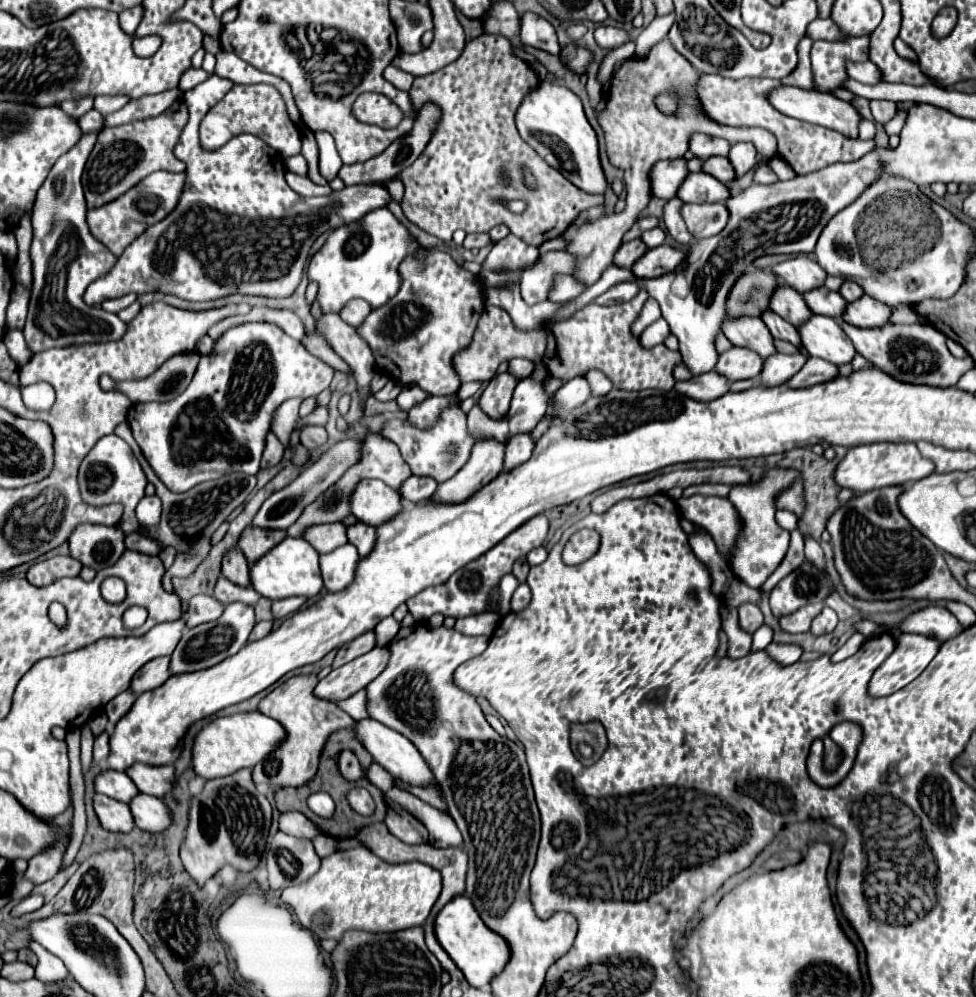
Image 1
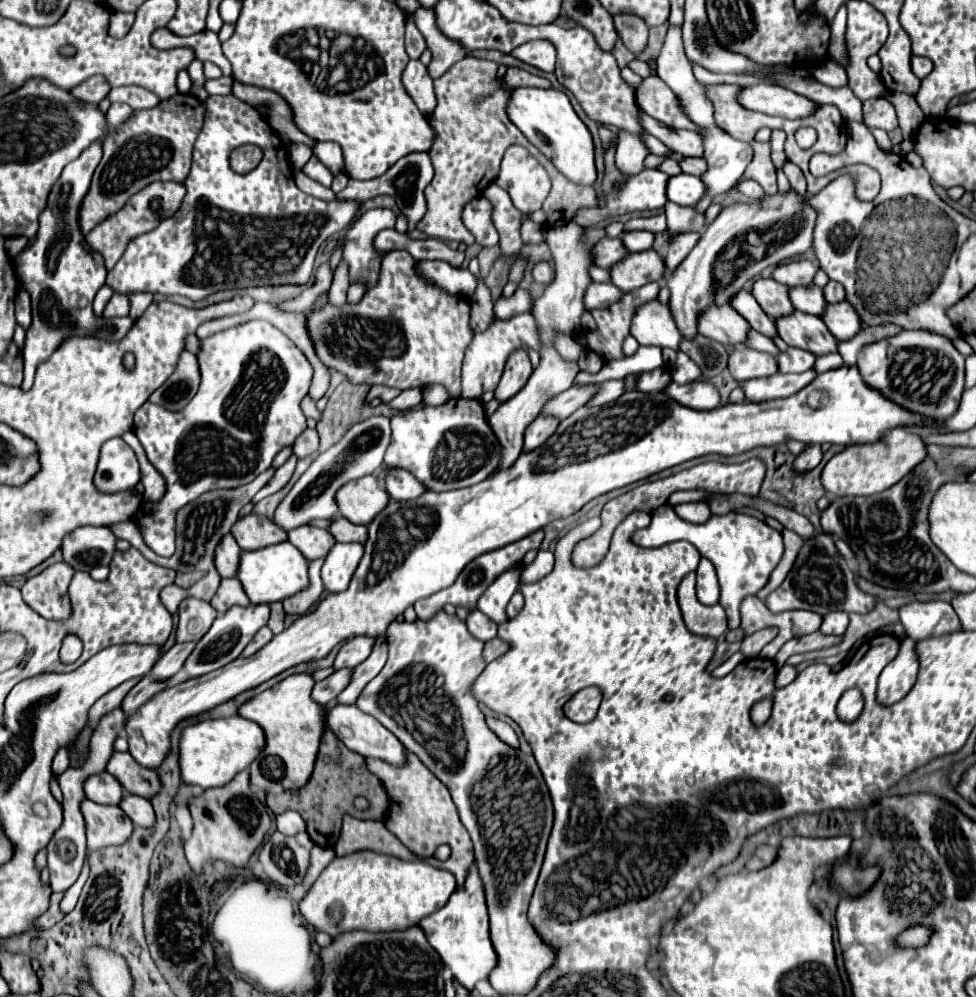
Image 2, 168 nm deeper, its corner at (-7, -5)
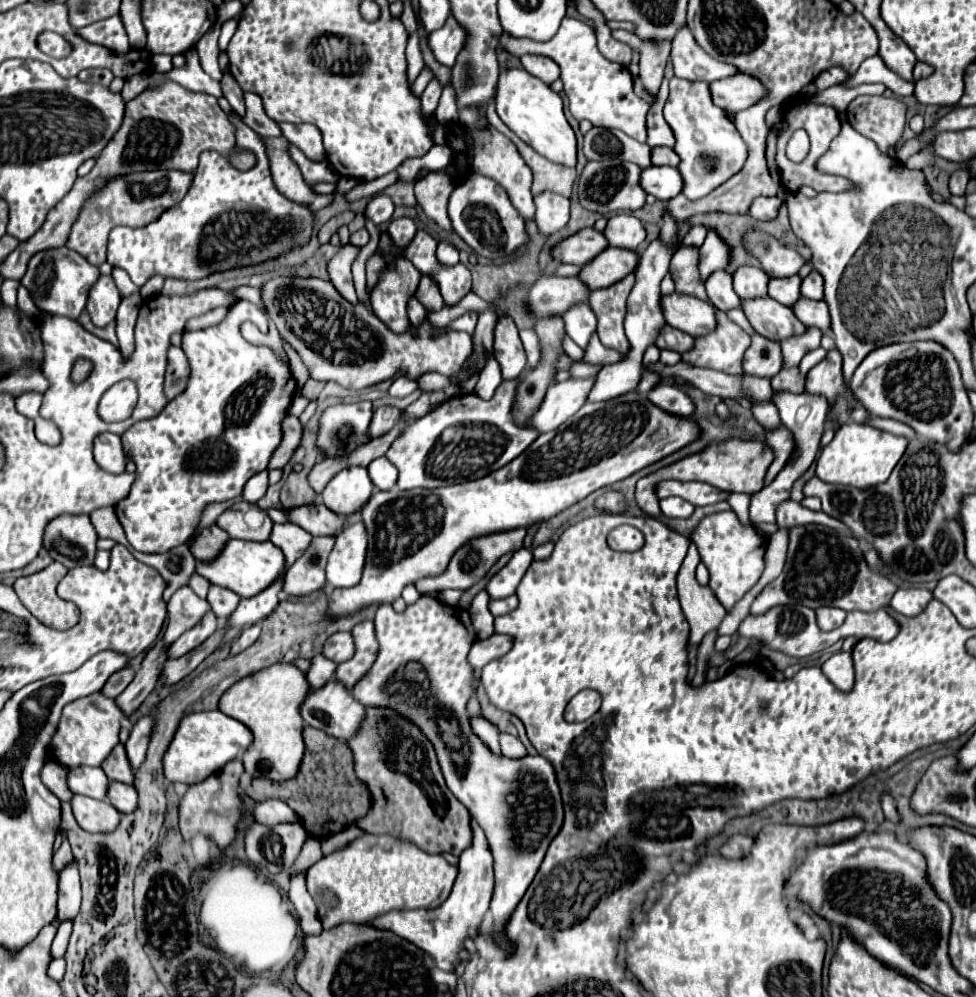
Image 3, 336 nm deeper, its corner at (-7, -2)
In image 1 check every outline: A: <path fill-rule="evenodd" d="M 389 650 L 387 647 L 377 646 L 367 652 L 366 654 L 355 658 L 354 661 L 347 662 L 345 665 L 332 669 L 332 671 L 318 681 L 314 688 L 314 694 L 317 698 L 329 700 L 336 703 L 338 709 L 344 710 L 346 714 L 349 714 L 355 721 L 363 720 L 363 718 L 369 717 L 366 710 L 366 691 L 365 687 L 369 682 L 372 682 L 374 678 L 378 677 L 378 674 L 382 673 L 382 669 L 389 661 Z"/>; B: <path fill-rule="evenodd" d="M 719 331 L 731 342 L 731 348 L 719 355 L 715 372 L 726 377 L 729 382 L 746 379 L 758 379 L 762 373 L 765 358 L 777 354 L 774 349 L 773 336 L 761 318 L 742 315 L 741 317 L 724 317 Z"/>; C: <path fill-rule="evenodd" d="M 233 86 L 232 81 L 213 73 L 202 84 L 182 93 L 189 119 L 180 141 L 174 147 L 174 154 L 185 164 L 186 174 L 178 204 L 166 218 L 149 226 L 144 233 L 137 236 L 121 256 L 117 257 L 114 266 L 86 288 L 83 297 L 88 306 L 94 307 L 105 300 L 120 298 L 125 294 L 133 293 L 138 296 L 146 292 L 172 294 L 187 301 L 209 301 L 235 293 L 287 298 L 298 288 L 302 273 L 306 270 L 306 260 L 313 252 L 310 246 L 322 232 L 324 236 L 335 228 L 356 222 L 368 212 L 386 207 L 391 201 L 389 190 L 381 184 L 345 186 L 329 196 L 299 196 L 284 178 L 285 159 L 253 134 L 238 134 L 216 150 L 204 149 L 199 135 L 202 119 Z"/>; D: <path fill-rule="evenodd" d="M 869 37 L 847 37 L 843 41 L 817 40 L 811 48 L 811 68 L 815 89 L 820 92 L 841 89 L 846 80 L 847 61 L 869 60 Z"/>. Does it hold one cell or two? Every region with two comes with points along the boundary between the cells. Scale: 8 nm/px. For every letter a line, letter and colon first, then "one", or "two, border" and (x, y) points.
A: two, border (364, 689), (357, 689), (347, 697), (335, 702)
B: two, border (732, 346), (749, 347), (764, 359)
C: one
D: one

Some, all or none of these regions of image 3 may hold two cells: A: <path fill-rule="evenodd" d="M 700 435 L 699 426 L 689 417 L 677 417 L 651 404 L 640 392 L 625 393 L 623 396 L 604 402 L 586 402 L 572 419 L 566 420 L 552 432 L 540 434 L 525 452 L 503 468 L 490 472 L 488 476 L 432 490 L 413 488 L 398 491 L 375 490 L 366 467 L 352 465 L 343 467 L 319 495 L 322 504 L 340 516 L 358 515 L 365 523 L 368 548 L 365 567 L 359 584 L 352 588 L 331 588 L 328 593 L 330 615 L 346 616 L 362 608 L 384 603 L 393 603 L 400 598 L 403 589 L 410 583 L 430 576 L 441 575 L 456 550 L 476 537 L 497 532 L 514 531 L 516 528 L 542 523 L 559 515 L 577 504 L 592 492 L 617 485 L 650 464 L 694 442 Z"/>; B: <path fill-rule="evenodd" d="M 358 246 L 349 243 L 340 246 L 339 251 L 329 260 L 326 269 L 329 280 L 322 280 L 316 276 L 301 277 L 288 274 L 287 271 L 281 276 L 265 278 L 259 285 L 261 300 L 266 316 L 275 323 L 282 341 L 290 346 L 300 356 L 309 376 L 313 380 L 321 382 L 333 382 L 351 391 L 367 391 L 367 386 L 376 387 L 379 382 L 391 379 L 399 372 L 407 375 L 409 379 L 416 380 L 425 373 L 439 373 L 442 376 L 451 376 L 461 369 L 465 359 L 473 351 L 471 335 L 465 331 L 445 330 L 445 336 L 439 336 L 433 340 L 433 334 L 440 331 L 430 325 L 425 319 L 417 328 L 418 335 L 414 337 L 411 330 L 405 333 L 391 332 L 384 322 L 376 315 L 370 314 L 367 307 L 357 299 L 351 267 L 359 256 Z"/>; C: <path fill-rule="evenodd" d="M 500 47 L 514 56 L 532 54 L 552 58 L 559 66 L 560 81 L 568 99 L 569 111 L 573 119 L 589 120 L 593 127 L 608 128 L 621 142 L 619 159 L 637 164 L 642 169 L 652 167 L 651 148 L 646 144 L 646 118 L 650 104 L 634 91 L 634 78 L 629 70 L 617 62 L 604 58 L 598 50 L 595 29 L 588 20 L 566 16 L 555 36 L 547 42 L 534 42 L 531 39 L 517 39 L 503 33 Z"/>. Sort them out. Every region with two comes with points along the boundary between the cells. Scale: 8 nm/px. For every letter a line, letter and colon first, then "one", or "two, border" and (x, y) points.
A: two, border (375, 490), (359, 510), (358, 515)
B: two, border (329, 280), (341, 296), (351, 303), (358, 301)
C: two, border (612, 129), (623, 131), (638, 141), (645, 143)

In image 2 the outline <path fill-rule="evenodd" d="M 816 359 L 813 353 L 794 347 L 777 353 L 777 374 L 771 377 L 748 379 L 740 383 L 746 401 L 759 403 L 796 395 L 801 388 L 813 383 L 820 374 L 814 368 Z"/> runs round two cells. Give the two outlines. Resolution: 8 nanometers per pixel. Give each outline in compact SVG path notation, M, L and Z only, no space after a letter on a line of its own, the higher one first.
M789 347L786 351L777 353L778 372L783 374L798 374L814 368L816 355L804 349Z
M816 368L798 374L778 372L771 377L744 380L740 387L745 393L746 401L759 403L771 399L780 399L796 395L820 374Z

